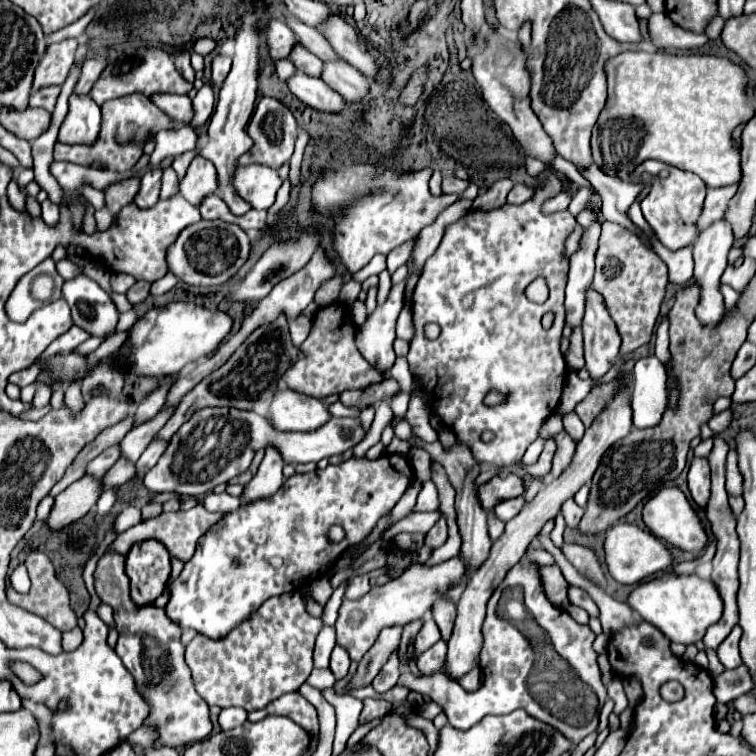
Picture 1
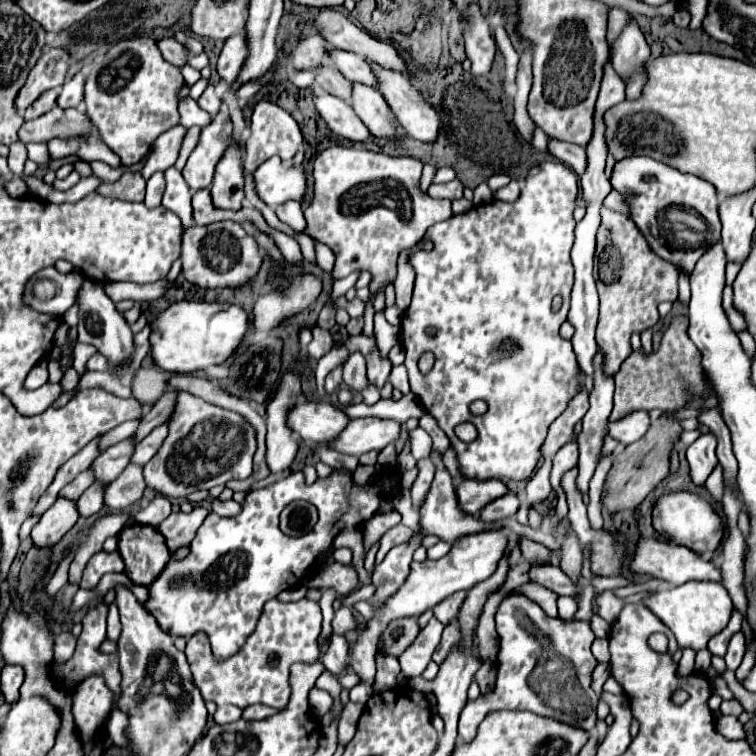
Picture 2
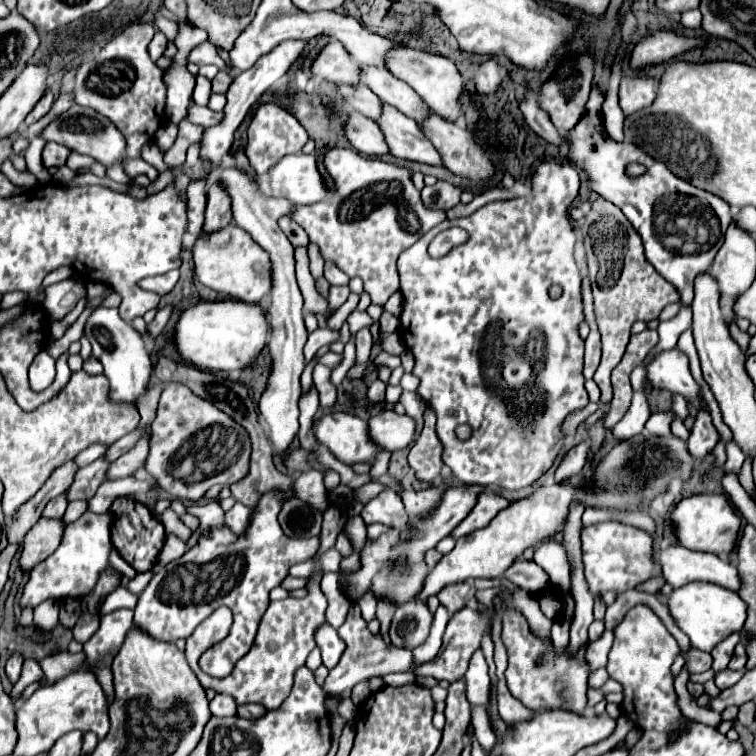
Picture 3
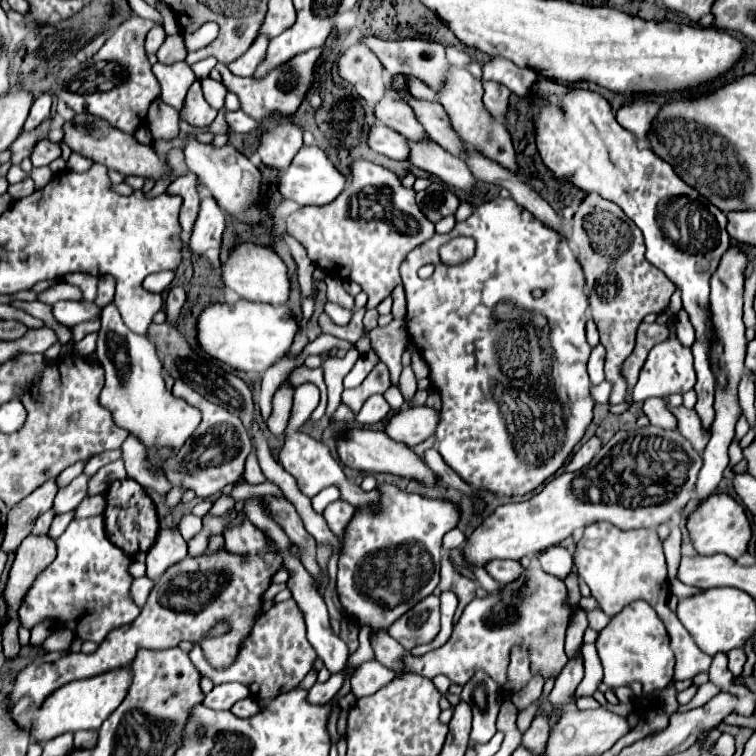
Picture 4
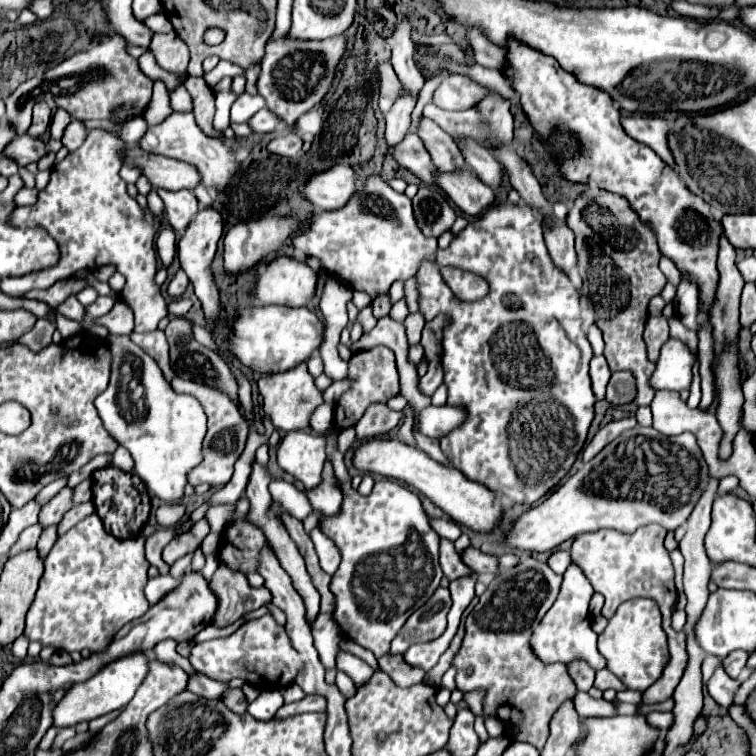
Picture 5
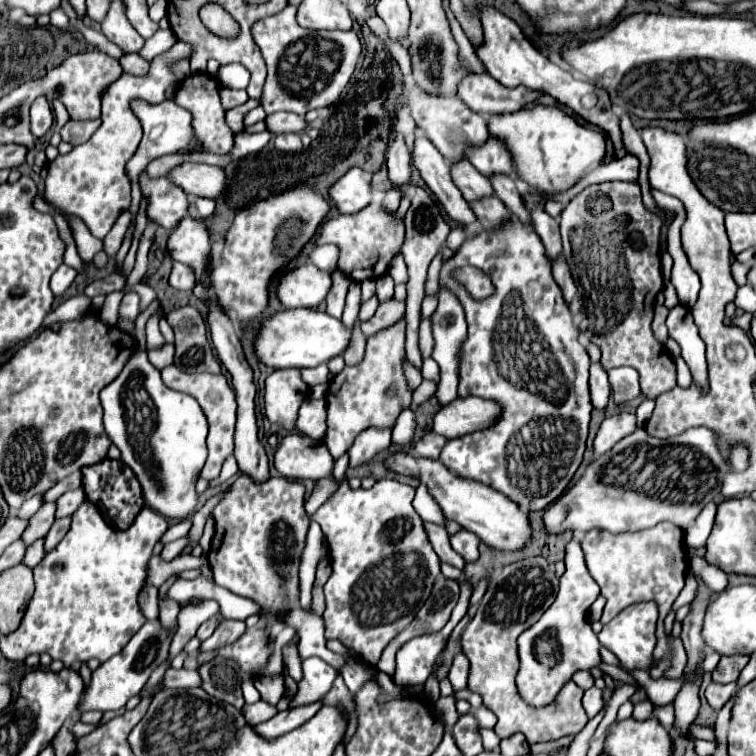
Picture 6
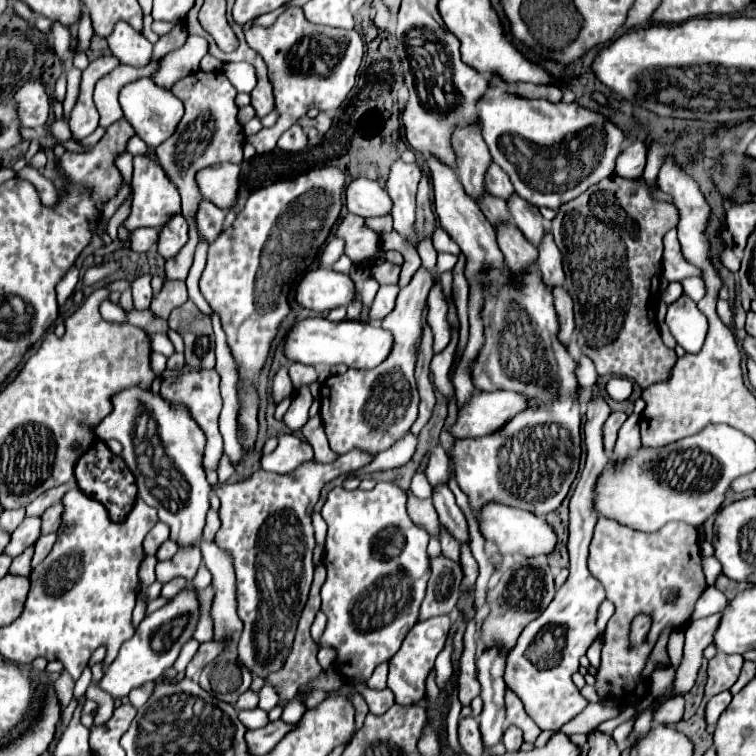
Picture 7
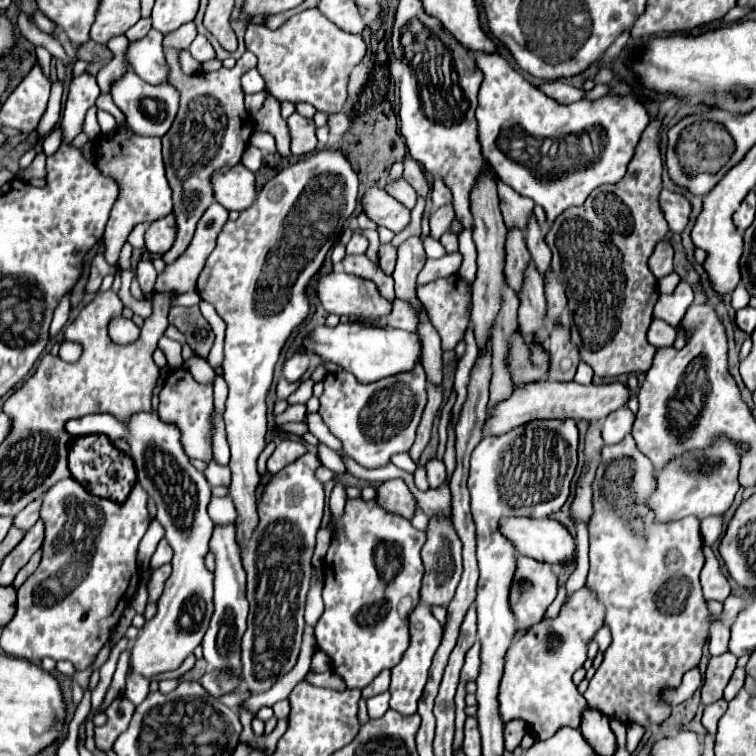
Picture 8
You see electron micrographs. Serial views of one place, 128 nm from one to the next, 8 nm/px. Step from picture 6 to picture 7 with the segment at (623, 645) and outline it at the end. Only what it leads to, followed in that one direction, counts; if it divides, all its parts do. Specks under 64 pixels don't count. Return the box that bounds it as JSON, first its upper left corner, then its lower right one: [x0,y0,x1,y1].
[632,614,650,644]

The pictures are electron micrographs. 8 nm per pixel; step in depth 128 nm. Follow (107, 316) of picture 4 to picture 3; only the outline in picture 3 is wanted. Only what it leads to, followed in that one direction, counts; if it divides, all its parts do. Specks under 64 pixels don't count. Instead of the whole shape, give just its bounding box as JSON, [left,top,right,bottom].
[84,308,154,406]

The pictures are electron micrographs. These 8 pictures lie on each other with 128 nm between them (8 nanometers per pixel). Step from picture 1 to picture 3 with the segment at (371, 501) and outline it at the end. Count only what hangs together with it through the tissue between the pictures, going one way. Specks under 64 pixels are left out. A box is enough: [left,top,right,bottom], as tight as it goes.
[134,494,320,678]

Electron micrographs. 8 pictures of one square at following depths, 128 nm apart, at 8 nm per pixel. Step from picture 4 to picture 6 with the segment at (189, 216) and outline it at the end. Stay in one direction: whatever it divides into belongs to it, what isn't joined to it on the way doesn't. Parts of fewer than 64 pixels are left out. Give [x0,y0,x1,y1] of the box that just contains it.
[140,172,188,230]

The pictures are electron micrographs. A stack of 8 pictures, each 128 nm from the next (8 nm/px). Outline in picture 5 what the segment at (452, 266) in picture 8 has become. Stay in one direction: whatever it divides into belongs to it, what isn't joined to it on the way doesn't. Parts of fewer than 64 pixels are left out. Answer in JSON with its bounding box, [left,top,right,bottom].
[306,346,400,516]

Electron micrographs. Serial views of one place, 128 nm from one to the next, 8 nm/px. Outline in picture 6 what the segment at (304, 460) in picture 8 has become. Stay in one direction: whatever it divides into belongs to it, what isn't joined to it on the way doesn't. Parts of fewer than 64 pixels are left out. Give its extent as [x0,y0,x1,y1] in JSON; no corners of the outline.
[208,430,390,640]

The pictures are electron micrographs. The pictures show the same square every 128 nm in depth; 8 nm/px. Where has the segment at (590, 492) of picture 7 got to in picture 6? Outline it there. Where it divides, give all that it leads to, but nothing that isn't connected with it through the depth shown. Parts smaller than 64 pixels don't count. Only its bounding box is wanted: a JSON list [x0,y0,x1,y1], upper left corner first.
[516,364,634,708]

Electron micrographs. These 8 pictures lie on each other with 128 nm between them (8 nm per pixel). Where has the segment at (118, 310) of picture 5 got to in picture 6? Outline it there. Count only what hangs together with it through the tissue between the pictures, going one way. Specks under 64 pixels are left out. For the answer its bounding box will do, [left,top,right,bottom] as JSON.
[120,292,140,320]

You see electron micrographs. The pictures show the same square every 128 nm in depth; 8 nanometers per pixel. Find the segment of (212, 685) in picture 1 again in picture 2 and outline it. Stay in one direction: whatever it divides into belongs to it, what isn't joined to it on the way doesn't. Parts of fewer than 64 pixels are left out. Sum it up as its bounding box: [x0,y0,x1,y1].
[186,600,322,710]

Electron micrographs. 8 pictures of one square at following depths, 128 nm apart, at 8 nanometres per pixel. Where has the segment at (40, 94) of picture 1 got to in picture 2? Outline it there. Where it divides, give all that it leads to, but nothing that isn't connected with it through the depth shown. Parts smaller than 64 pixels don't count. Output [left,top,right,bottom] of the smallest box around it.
[24,90,58,120]

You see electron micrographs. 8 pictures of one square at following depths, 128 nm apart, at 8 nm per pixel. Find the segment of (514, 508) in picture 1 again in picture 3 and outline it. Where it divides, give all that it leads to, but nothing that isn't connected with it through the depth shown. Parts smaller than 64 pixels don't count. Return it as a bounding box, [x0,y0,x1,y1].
[452,494,510,538]

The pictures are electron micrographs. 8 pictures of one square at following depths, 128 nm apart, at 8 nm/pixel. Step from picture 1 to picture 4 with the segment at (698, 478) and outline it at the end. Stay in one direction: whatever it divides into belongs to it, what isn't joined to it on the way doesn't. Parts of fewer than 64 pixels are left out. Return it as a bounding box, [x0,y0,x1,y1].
[532,76,730,426]

